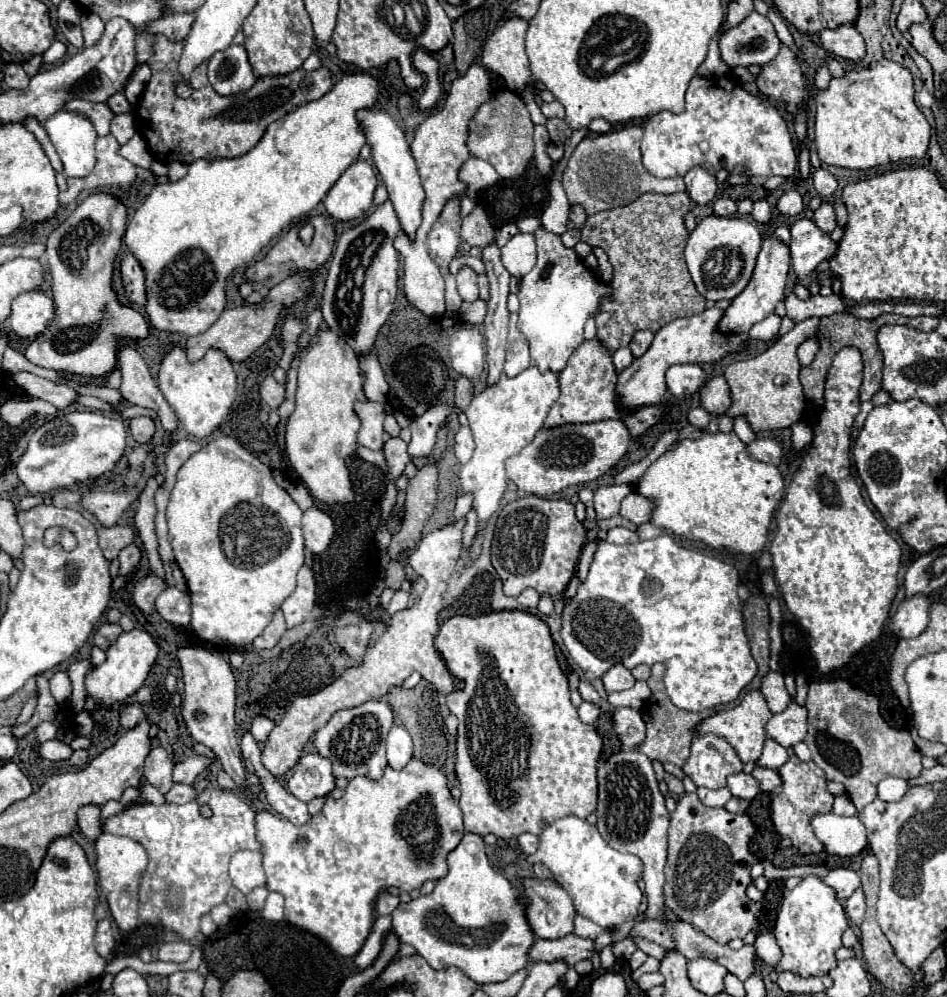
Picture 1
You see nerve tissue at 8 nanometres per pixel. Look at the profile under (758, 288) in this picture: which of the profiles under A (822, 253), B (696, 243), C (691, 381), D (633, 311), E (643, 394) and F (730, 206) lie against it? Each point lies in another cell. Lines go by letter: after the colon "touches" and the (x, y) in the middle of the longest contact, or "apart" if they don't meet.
A: touches (789, 255)
B: touches (752, 272)
C: apart
D: apart
E: touches (723, 332)
F: apart

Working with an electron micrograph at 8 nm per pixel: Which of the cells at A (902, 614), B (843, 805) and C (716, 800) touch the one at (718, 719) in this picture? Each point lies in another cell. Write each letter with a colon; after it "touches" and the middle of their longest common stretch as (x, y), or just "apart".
A: apart
B: apart
C: apart

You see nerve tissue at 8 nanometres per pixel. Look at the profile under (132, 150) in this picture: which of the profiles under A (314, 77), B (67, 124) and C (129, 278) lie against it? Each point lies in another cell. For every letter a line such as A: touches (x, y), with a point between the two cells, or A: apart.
A: touches (146, 142)
B: apart
C: apart

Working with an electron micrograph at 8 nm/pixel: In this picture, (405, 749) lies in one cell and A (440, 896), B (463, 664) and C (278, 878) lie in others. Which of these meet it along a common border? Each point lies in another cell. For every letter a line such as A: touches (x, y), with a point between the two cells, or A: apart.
A: apart
B: apart
C: touches (402, 767)

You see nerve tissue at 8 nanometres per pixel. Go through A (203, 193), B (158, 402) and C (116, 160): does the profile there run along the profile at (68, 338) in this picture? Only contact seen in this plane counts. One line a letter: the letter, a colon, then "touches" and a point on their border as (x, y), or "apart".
A: touches (124, 229)
B: touches (116, 356)
C: touches (97, 190)

